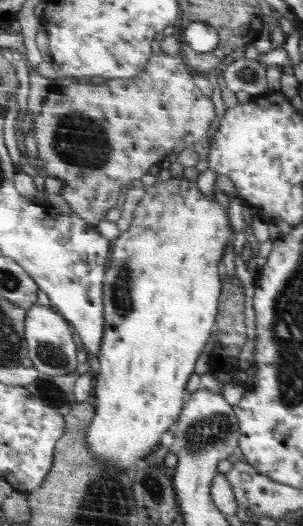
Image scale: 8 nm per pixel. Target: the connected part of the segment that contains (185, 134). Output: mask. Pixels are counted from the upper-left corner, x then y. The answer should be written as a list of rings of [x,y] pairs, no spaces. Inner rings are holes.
[[[153,53],[146,68],[131,78],[111,79],[101,85],[72,84],[62,92],[50,92],[41,113],[33,121],[38,145],[38,167],[45,176],[55,177],[63,183],[62,197],[72,211],[92,226],[100,223],[106,213],[116,205],[122,185],[140,180],[154,163],[167,159],[178,145],[178,153],[202,142],[216,115],[212,99],[194,82],[194,75],[181,53],[176,55]]]

